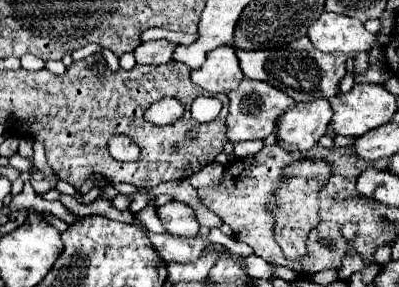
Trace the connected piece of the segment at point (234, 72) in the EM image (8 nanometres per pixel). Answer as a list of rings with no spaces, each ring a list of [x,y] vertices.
[[[217,47],[209,51],[203,67],[191,71],[191,81],[211,95],[235,91],[241,79],[243,73],[233,47]]]

